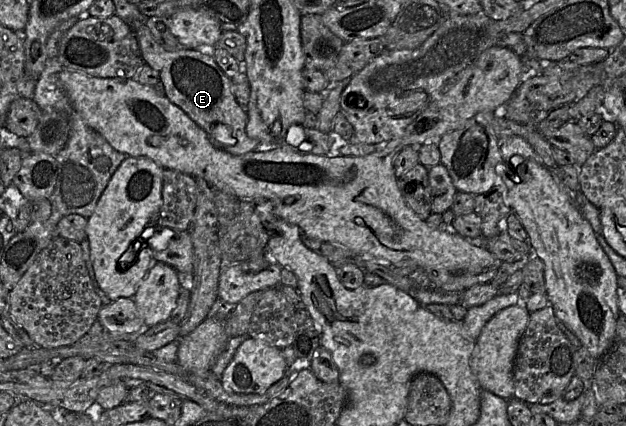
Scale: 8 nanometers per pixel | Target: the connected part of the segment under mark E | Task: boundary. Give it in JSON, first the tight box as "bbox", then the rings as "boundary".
{"bbox":[133,25,259,155],"boundary":[[[145,25],[134,26],[133,30],[144,62],[159,73],[167,99],[202,128],[215,147],[231,155],[243,155],[258,148],[259,141],[246,133],[247,112],[236,101],[231,80],[219,68],[213,56],[185,47],[167,51]]]}

